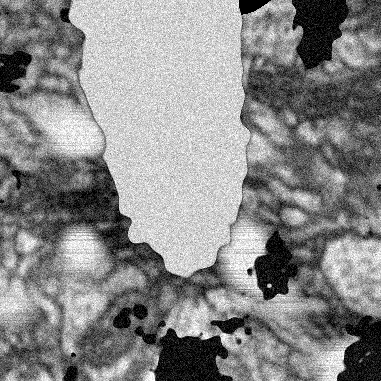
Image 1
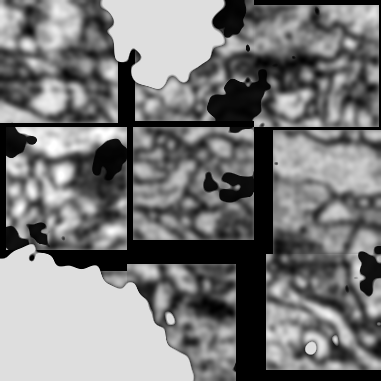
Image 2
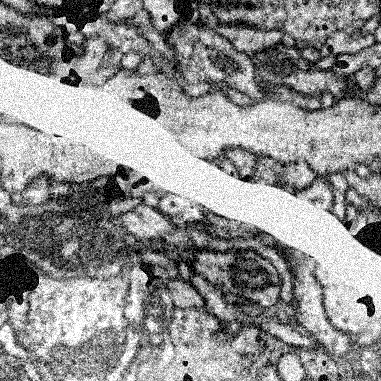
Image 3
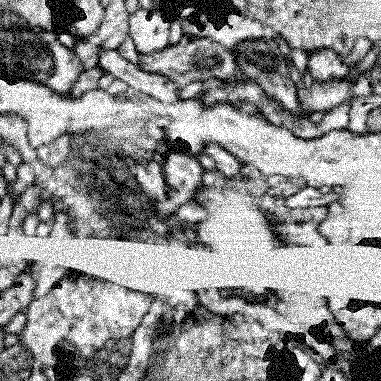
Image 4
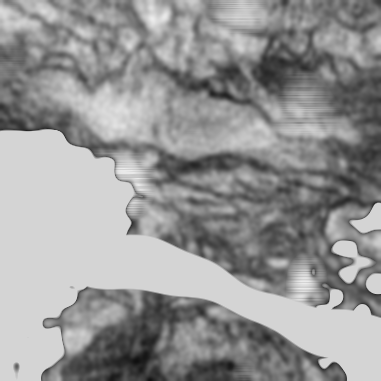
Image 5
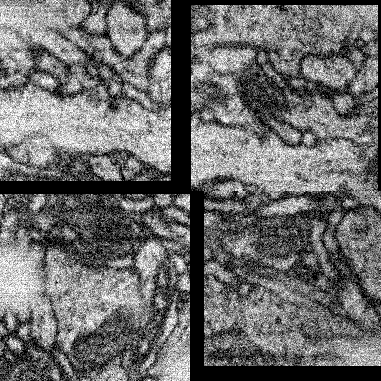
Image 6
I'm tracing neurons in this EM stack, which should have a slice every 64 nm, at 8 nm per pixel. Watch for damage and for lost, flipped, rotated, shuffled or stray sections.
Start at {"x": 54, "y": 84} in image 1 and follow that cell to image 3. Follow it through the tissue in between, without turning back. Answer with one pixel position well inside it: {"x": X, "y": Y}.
{"x": 96, "y": 49}

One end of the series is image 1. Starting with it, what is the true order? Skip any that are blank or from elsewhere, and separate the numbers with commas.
1, 5, 6, 3, 4, 2

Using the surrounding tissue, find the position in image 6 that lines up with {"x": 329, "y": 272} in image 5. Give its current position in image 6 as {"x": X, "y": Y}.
{"x": 341, "y": 279}

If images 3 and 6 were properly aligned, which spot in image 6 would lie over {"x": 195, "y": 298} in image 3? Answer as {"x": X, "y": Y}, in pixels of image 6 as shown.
{"x": 212, "y": 265}

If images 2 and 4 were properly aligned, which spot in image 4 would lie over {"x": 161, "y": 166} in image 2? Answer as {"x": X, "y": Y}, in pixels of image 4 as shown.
{"x": 147, "y": 154}

